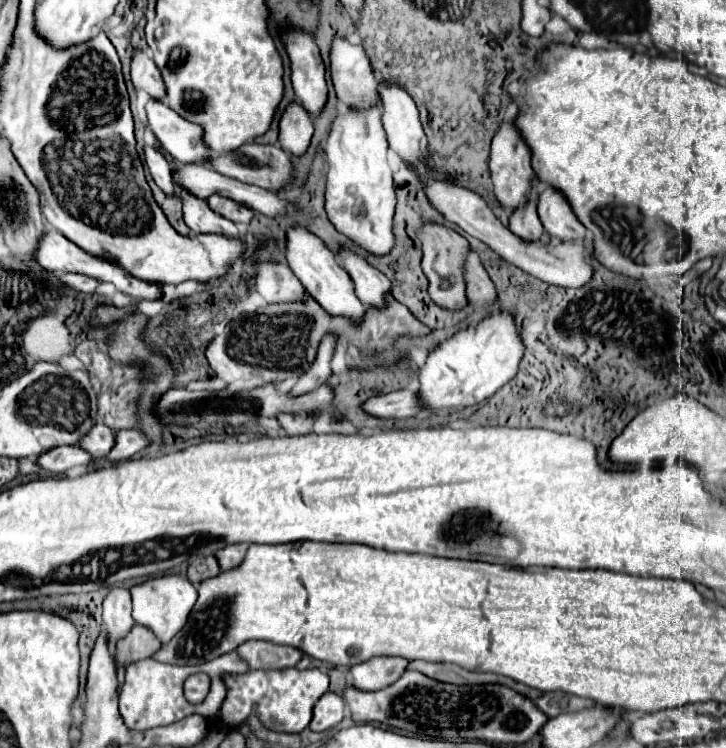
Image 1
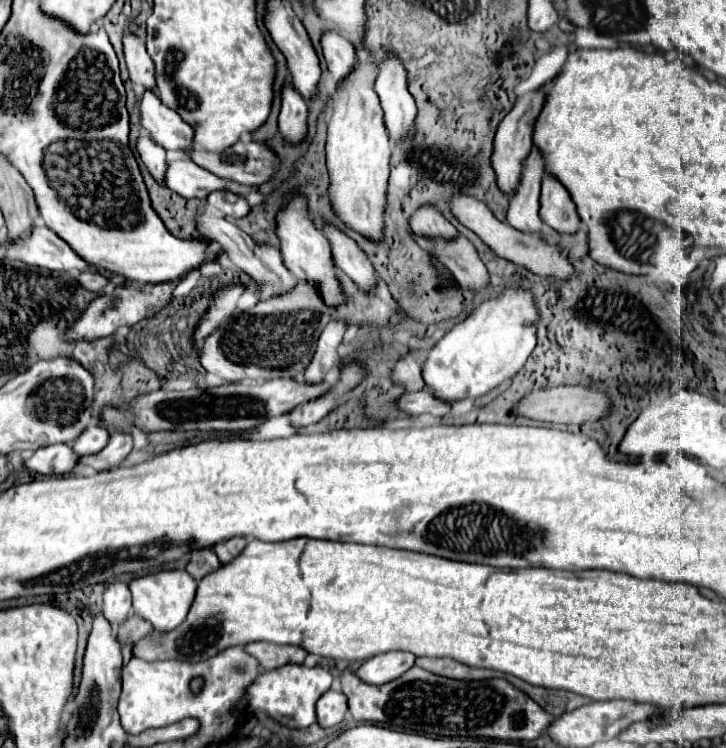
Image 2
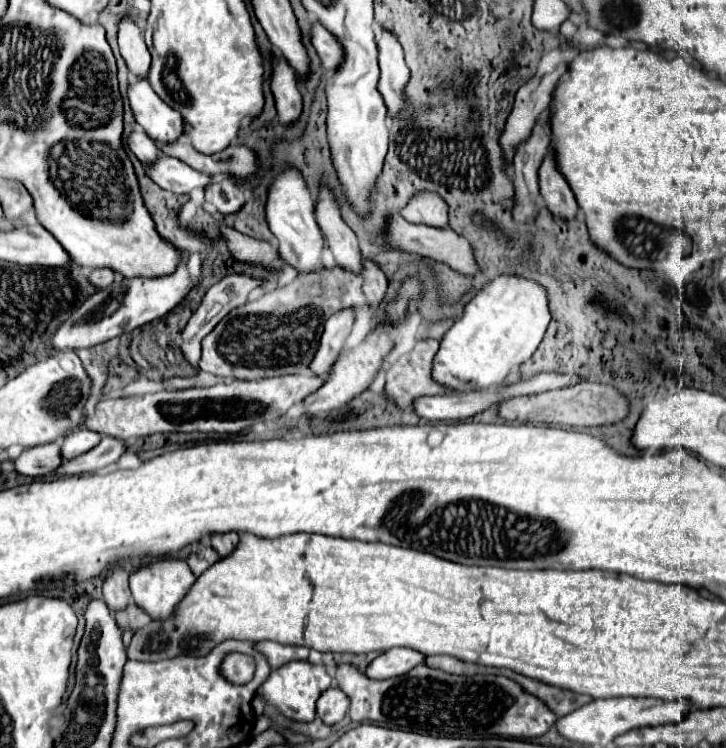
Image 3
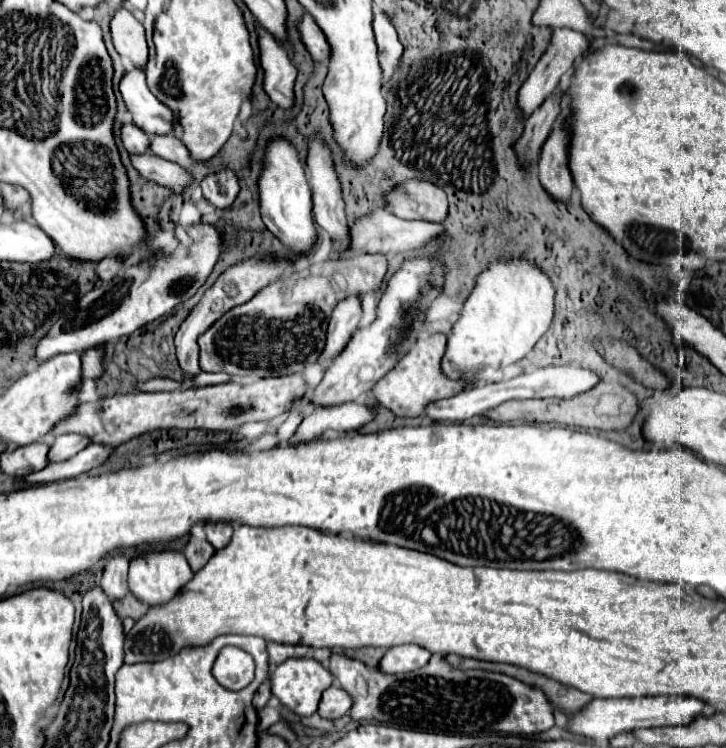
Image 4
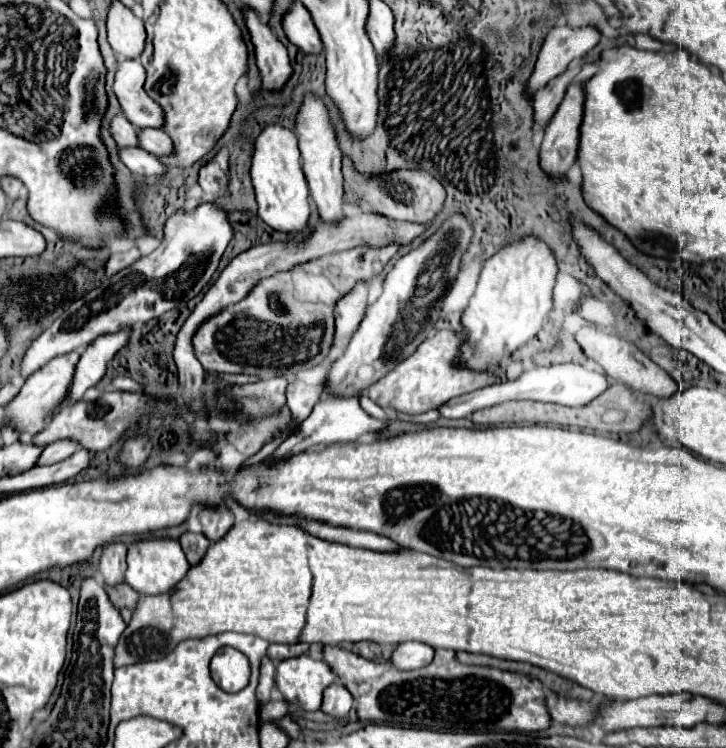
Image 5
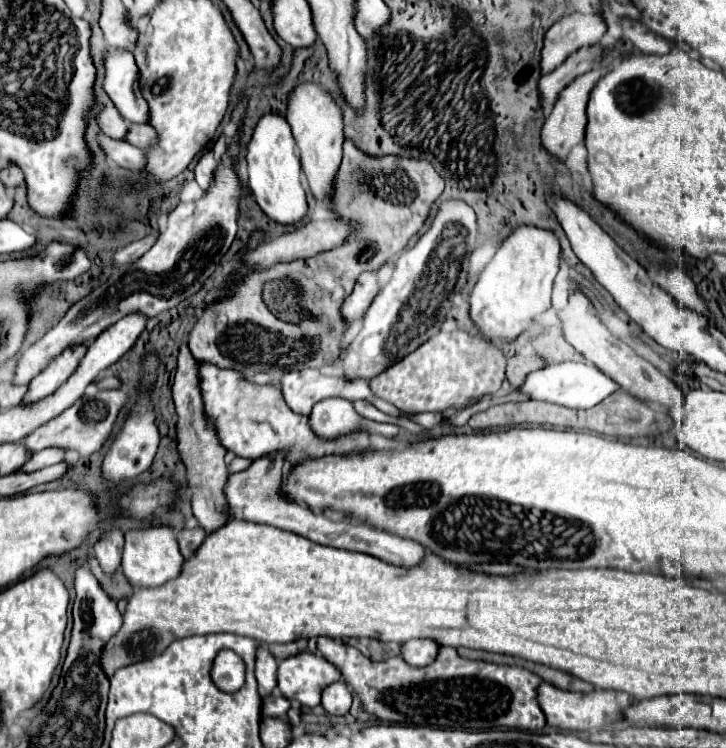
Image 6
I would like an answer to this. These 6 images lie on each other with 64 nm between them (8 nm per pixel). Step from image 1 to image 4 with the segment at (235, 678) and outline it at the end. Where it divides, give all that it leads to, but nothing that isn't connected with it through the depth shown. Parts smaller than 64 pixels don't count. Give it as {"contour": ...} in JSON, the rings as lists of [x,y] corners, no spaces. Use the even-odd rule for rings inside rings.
{"contour":[[[312,658],[286,660],[270,674],[272,696],[298,716],[312,716],[318,710],[322,692],[332,682],[332,674]]]}

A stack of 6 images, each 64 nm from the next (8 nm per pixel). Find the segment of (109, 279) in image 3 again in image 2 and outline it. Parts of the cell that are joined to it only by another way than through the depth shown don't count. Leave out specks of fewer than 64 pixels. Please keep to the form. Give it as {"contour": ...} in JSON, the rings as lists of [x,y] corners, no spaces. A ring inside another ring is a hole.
{"contour":[[[78,274],[76,276],[76,282],[86,288],[86,290],[92,290],[92,292],[100,292],[110,280],[108,276],[102,276],[102,274]]]}

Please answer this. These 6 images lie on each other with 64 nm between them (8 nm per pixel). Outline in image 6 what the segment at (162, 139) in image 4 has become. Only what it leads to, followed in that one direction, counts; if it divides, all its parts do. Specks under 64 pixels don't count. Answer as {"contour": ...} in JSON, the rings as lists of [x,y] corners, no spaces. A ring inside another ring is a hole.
{"contour":[[[130,124],[128,126],[128,136],[126,136],[126,142],[142,148],[142,150],[148,150],[148,148],[154,148],[158,144],[158,136],[156,136],[156,130],[148,124]]]}

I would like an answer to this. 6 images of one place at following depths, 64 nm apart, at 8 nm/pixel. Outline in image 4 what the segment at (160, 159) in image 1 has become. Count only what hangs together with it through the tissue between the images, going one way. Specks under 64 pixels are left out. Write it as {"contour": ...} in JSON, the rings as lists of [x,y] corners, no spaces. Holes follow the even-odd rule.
{"contour":[[[126,124],[122,128],[122,142],[124,142],[124,148],[130,152],[130,154],[136,154],[136,152],[150,152],[148,150],[148,140],[150,136],[146,132],[142,132],[140,128],[136,128],[134,124]]]}

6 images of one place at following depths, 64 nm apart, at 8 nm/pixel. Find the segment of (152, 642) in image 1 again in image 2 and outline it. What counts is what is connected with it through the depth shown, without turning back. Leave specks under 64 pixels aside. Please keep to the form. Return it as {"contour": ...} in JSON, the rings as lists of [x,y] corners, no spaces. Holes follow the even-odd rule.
{"contour":[[[130,614],[128,620],[118,628],[118,642],[120,642],[122,646],[130,644],[130,646],[134,648],[134,646],[136,646],[142,638],[146,638],[150,632],[152,632],[152,624],[148,624],[146,620],[138,618],[136,614]]]}

